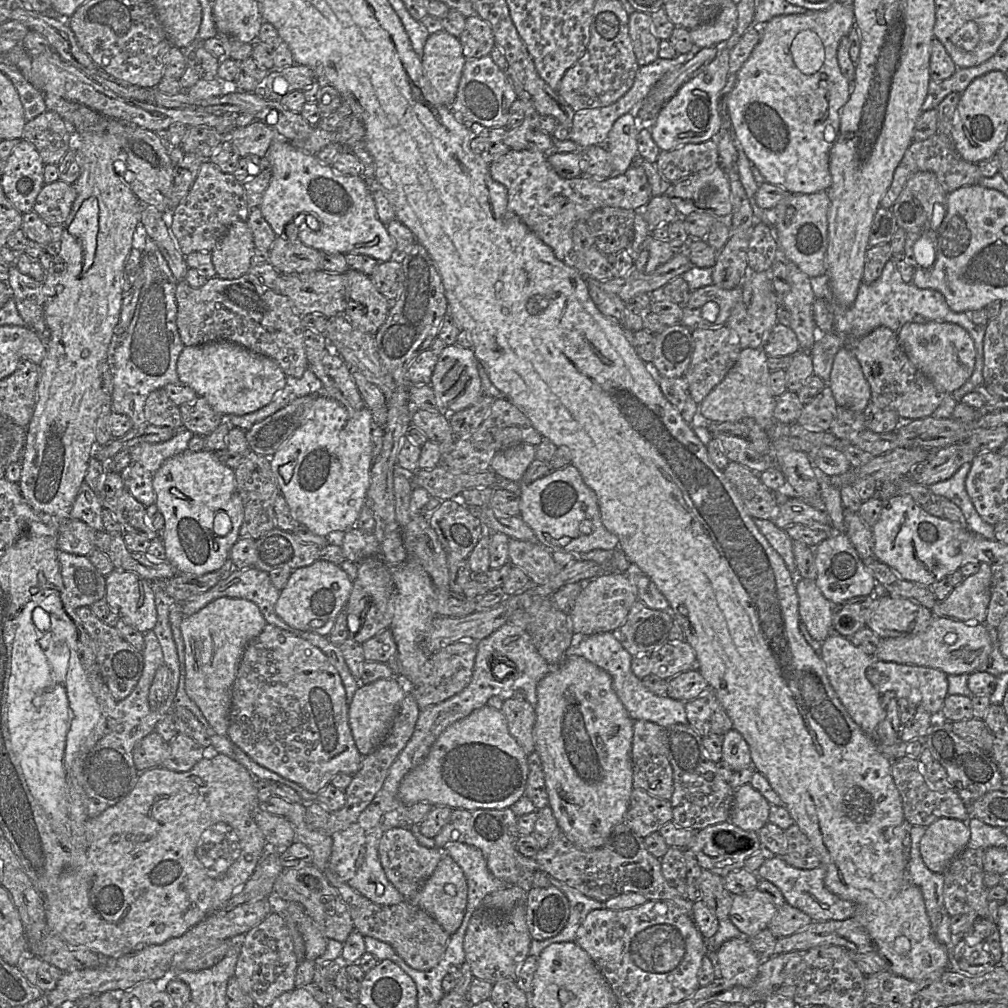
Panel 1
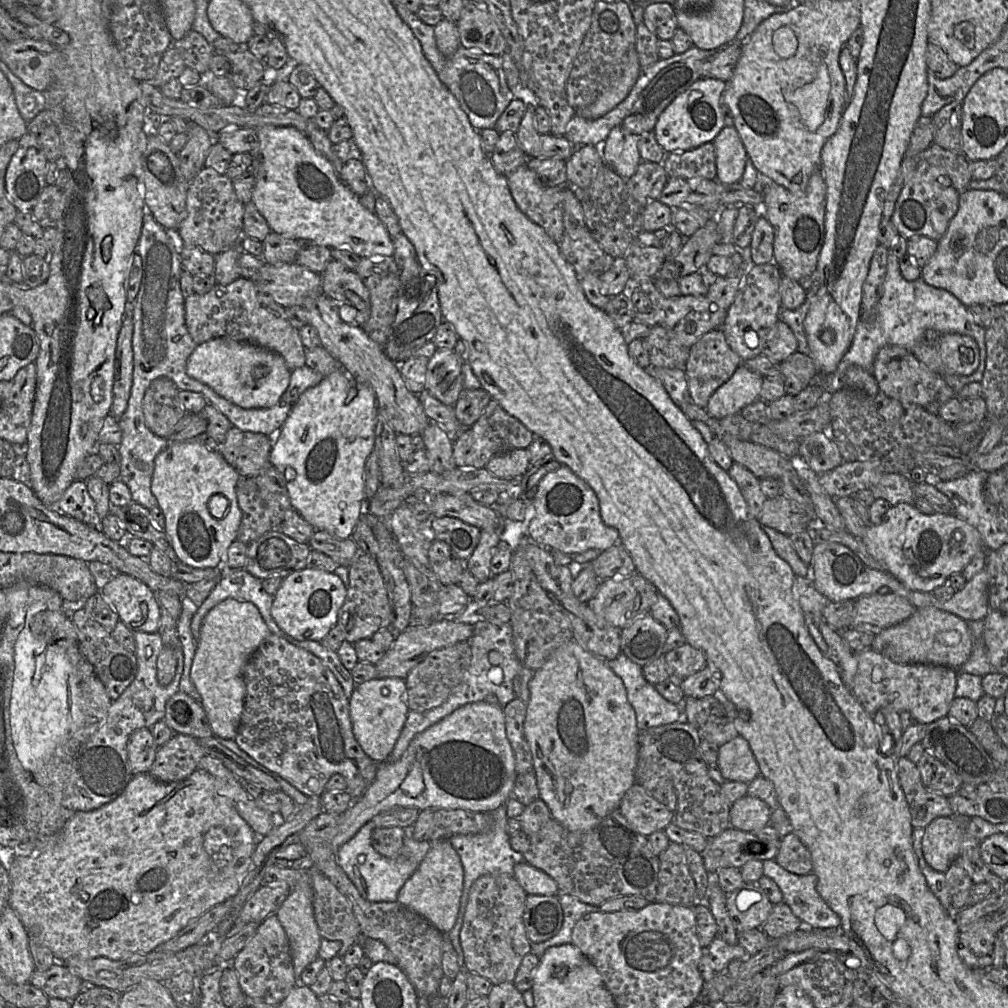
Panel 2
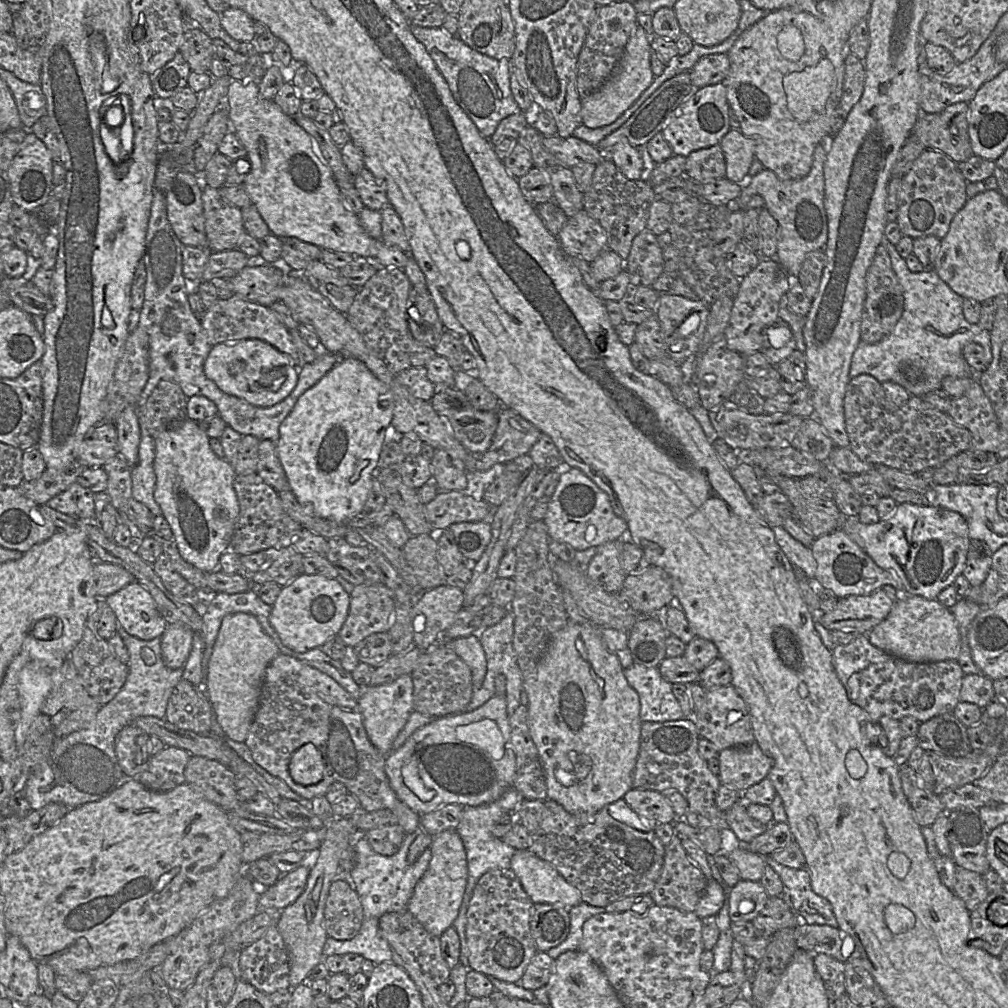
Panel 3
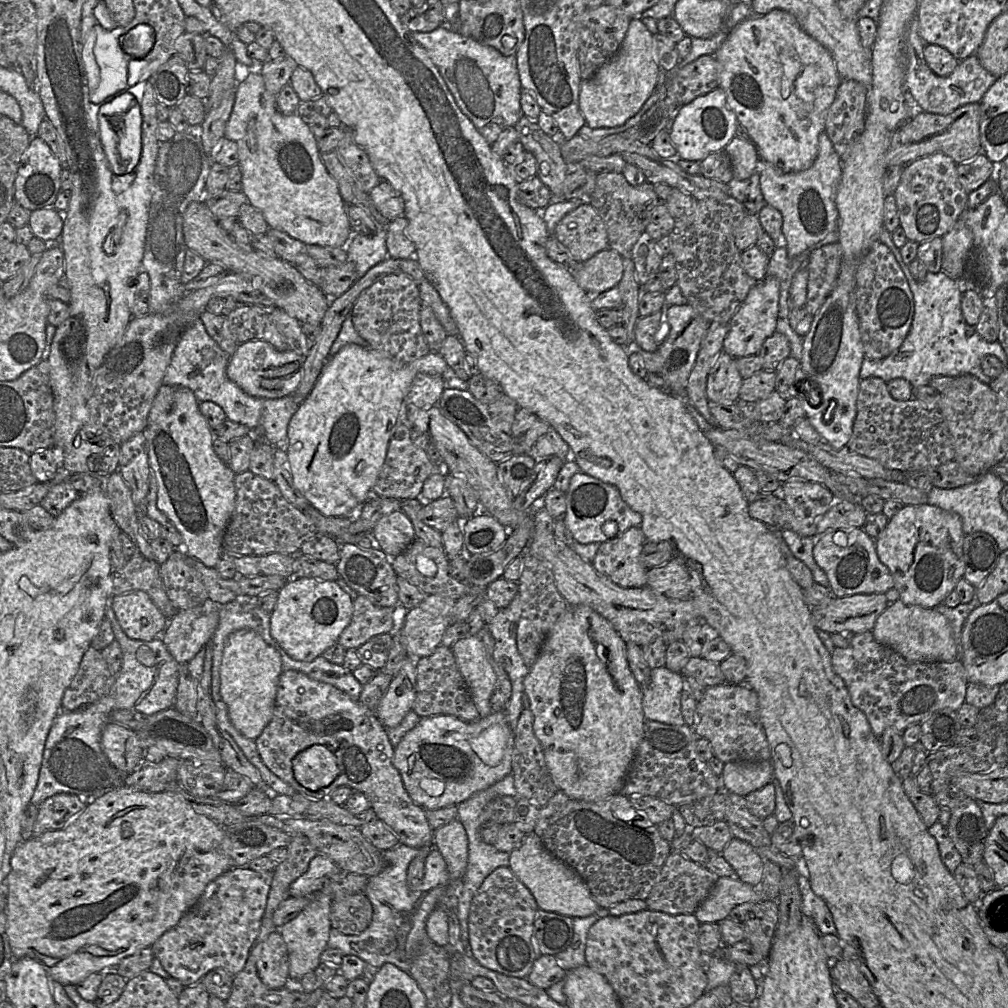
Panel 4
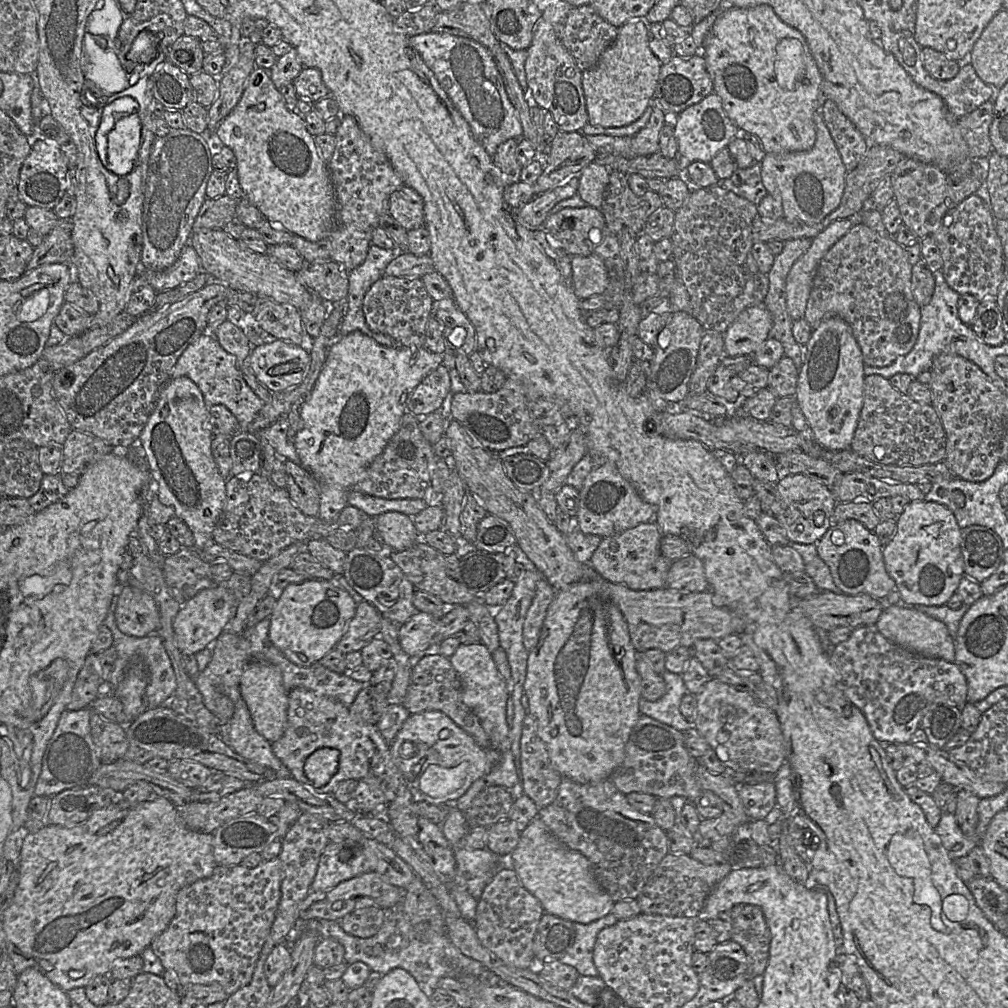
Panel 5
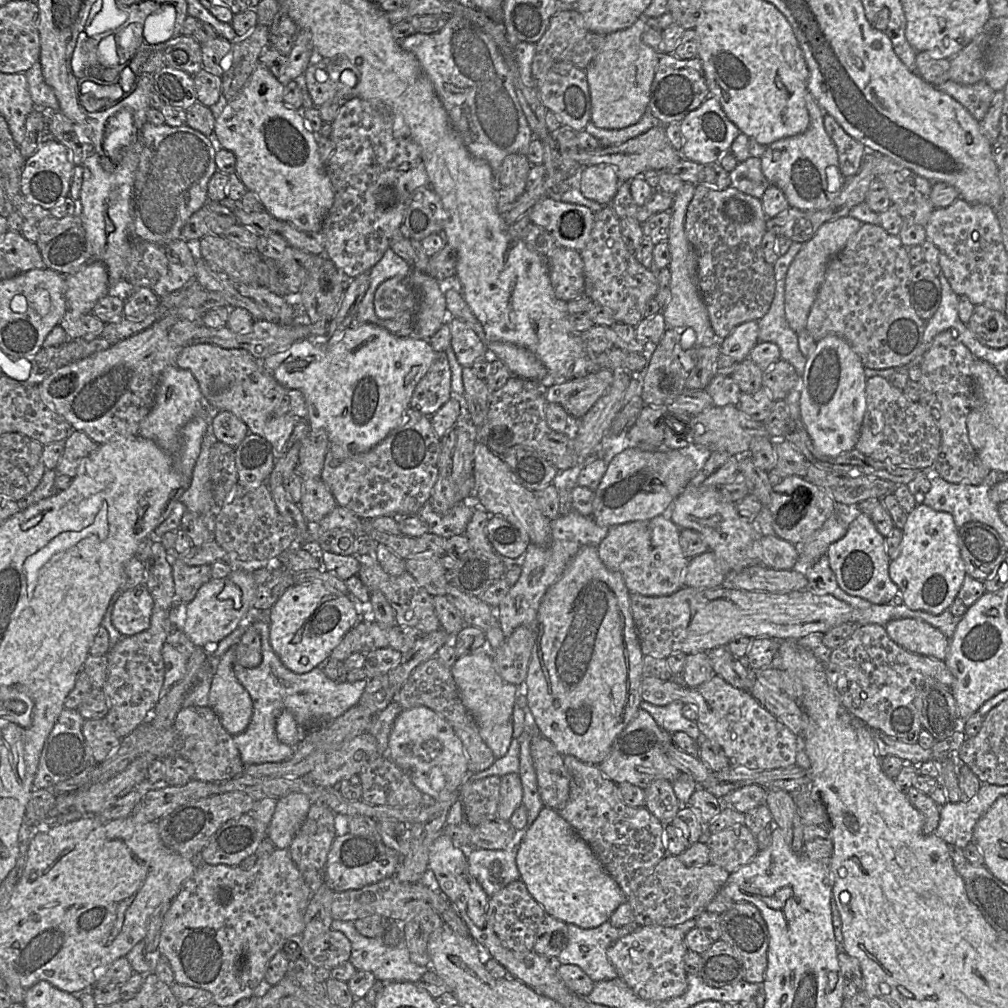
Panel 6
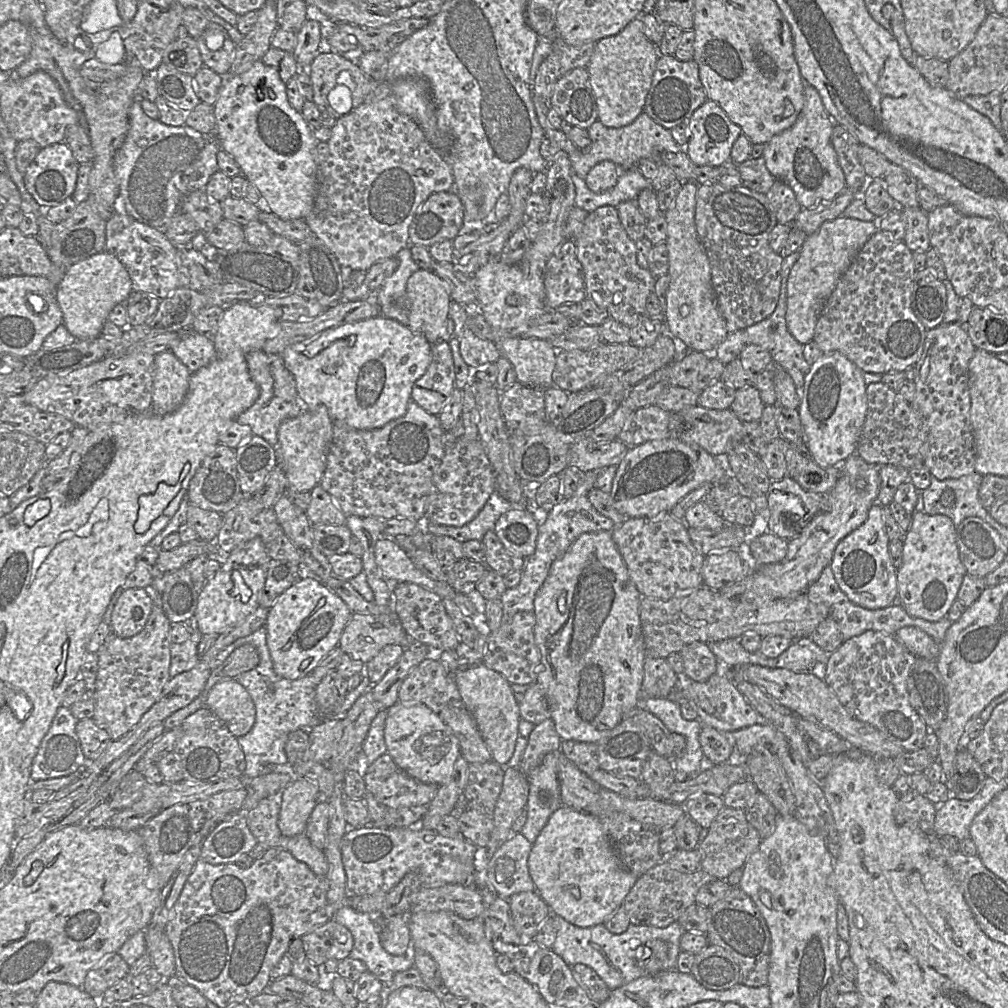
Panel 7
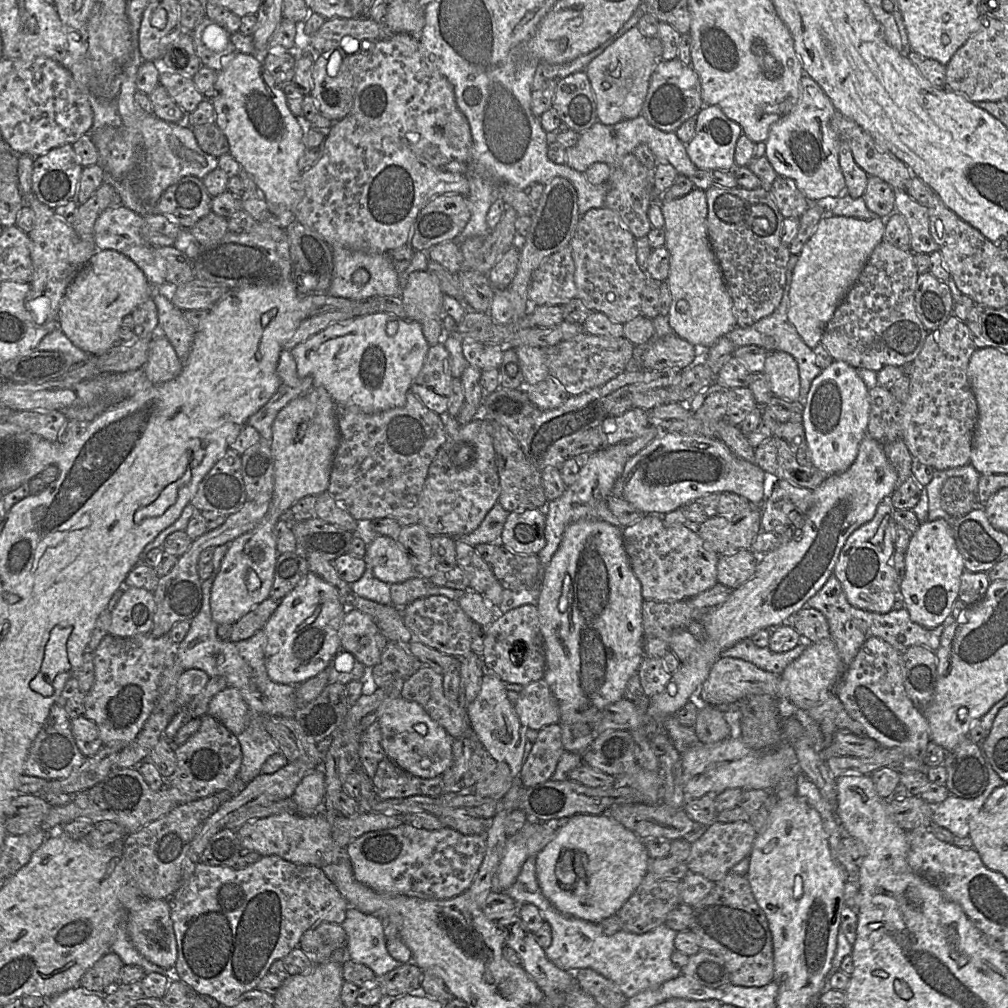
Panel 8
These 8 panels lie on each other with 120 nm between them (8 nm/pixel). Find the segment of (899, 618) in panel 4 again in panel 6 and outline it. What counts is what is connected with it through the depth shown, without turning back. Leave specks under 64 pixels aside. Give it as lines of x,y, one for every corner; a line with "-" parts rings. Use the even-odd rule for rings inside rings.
900,618
884,626
890,639
909,652
943,660
949,639
937,628
918,618

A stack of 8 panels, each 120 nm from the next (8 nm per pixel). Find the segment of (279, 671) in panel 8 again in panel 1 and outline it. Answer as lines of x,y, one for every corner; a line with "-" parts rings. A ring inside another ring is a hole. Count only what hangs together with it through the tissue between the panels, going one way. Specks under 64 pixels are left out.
318,559
311,565
293,570
275,603
275,613
289,626
327,637
336,617
347,602
353,582
337,564

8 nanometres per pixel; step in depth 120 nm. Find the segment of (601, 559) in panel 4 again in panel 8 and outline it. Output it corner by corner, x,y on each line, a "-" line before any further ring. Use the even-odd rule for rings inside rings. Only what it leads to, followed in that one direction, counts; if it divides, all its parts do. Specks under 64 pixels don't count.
646,515
633,525
622,528
624,548
633,573
641,583
644,600
676,602
691,599
708,590
717,582
717,562
719,555
704,548
703,541
694,526
686,523
665,527
660,515

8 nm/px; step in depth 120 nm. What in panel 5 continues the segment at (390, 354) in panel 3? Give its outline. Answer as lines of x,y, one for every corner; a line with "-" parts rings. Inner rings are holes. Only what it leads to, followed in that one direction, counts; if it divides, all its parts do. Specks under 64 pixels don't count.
382,276
371,285
363,300
363,313
370,330
390,336
406,347
425,347
425,328
434,309
435,301
417,277

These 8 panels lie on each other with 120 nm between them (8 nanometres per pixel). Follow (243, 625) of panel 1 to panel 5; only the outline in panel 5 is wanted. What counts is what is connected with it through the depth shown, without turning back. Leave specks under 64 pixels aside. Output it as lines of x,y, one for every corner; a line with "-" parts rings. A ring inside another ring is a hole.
258,660
251,661
240,679
240,693
253,720
256,731
271,743
279,740
287,724
288,697
282,672
276,665

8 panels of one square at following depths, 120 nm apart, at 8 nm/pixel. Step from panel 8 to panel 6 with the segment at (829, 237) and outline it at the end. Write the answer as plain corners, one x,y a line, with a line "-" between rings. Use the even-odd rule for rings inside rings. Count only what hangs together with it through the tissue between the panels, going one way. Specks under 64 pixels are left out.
850,216
824,223
810,241
803,243
802,249
791,263
785,281
785,315
790,328
797,334
806,329
808,315
824,280
830,259
845,247
849,238
862,225
863,222

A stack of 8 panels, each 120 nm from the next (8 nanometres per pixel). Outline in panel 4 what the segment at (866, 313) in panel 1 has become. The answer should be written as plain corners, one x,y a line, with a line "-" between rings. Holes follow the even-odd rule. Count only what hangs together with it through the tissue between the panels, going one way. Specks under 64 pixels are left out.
885,244
894,254
903,270
914,301
914,315
911,328
901,346
889,356
880,360
865,358
862,362
860,380
868,377
879,377
886,383
895,378
907,380
913,388
928,385
934,376
972,375
981,382
989,385
991,378
986,376
981,368
981,361
986,355
997,357
1003,367
1007,366
1007,356
999,342
985,341
975,330
968,325
961,311
961,291
955,280
944,272
926,274
922,281
912,276
909,267
901,257
899,247

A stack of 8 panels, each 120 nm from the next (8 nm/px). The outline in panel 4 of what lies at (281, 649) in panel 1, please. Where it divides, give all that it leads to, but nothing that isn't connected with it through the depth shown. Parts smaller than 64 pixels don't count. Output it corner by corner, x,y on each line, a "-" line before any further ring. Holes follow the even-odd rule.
295,670
282,671
277,686
272,719
260,736
255,739
255,742
264,764
296,792
314,800
321,800
327,798
337,787
348,786
353,791
362,792
367,797
370,809
373,810
375,816
397,835
400,843
413,848
432,845
434,830
426,818
426,810
411,799
399,771
392,763
394,747
388,739
387,729
382,725
375,712
369,710
359,700
353,700
342,690
311,679
-
315,744
324,745
334,753
339,774
330,785
318,791
311,791
300,785
295,779
292,760
299,752

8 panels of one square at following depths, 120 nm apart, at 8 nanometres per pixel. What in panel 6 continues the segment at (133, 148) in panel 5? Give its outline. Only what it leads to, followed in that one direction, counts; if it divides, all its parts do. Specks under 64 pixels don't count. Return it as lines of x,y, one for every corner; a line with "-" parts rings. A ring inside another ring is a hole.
124,108
109,118
105,128
103,149
115,165
121,161
126,148
130,145
133,131
134,121
130,109

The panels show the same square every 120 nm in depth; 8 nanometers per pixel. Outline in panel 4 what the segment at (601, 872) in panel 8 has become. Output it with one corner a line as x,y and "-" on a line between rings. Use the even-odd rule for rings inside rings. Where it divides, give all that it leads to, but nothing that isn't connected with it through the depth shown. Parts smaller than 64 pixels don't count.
534,832
526,834
522,843
509,853
508,866
529,889
539,909
569,917
587,917
600,908
579,874
551,854

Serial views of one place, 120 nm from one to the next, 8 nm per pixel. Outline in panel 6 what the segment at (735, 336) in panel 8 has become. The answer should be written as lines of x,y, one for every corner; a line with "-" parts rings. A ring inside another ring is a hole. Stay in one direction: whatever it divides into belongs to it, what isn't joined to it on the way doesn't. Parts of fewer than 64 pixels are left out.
793,242
787,253
774,263
776,280
775,295
768,312
758,322
758,342
775,343
780,350
780,359
790,363
799,377
802,377
806,357
801,353
798,334
794,332
785,315
785,281
788,269
803,244

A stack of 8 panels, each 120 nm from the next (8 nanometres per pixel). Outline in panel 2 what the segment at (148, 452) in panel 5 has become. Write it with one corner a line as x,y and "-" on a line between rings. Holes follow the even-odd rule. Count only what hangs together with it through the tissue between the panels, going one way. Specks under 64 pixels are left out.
196,440
171,441
154,460
151,491
165,516
165,533
182,563
193,568
223,567
229,545
237,539
241,510
236,495
240,475
216,450
208,449

